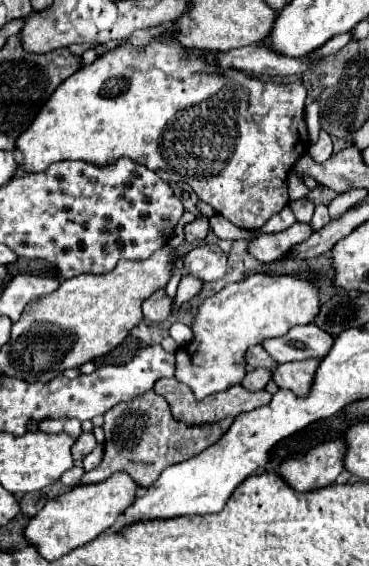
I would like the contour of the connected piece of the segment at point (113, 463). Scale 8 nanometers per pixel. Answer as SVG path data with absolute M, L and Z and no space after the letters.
M153 389L145 391L145 395L139 395L129 403L119 403L105 413L105 457L97 469L83 475L83 483L97 483L117 471L125 471L141 489L147 489L153 481L157 481L163 469L199 455L203 449L221 439L231 423L233 417L225 417L217 423L187 425L185 421L179 421L171 415L169 405L161 395L157 395Z

